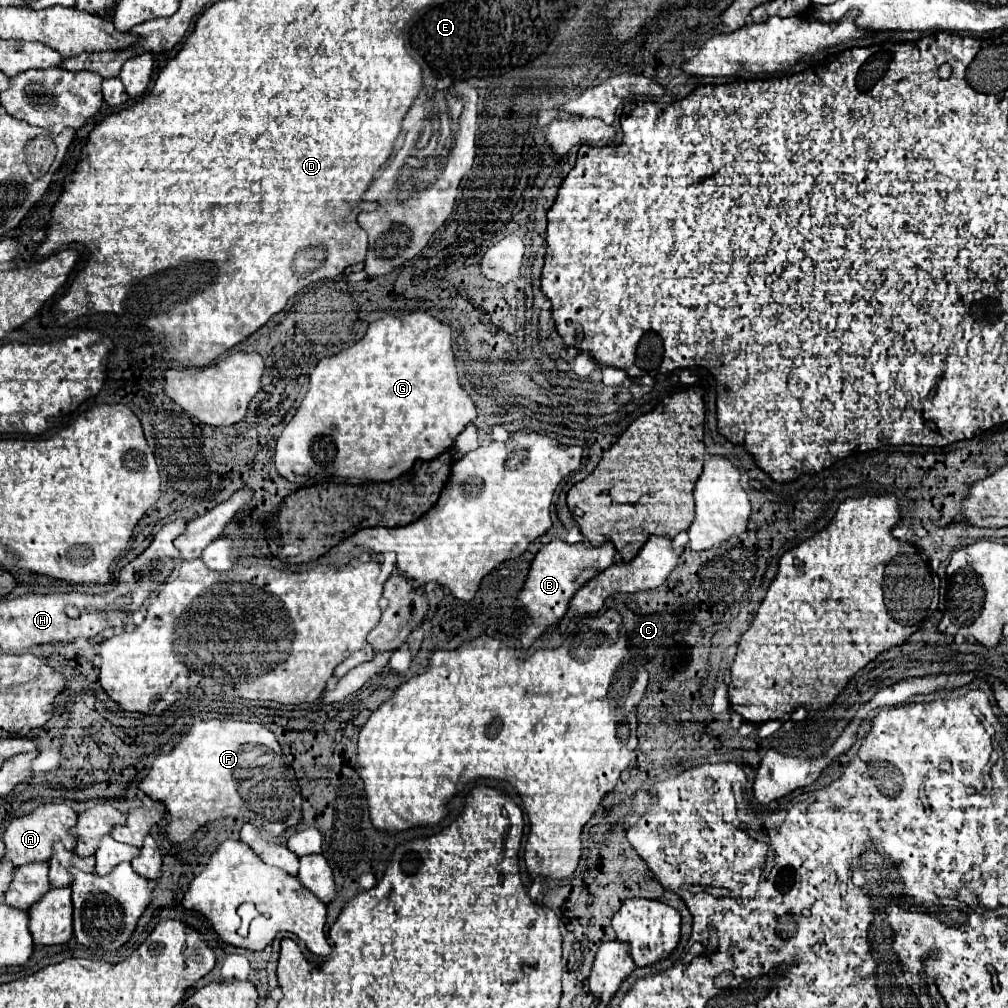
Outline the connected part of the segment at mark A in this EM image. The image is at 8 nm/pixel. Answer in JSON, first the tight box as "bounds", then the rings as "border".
{"bounds":[4,803,76,865],"border":[[[44,803],[40,807],[36,807],[34,811],[10,819],[6,831],[4,831],[4,845],[6,845],[6,853],[4,857],[8,857],[8,861],[12,861],[12,865],[26,865],[32,861],[48,861],[52,855],[52,845],[56,841],[60,841],[66,849],[74,849],[74,837],[68,833],[68,829],[76,823],[76,813],[70,805],[66,803]]]}

